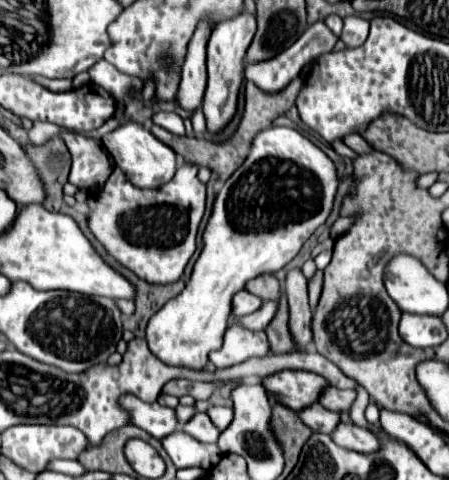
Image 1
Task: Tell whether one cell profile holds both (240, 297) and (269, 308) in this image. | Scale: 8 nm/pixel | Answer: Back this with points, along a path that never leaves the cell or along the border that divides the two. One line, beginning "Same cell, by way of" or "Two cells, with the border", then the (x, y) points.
Two cells, with the border (237, 319), (243, 316), (248, 316), (249, 314), (252, 314), (253, 312), (259, 310), (259, 308), (261, 308), (261, 306), (263, 305), (263, 301)

